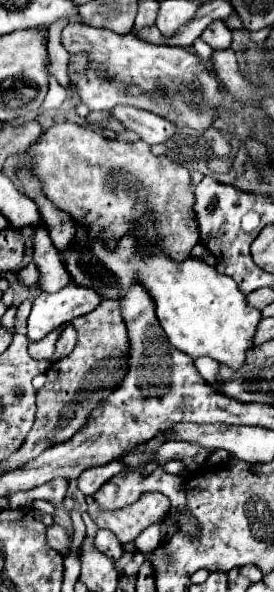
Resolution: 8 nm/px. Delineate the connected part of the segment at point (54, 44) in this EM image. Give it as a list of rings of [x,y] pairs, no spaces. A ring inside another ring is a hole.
[[[59,19],[49,25],[49,41],[47,41],[47,51],[51,57],[51,71],[57,77],[57,81],[63,87],[69,87],[69,77],[67,77],[67,57],[69,53],[61,45],[61,29],[67,25],[67,19]]]

